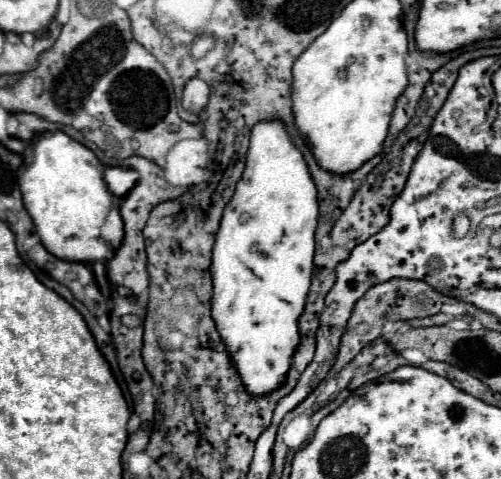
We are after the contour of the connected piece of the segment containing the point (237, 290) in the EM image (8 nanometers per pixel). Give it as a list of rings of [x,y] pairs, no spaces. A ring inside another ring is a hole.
[[[262,120],[250,130],[246,168],[236,192],[224,208],[212,254],[212,318],[234,360],[236,370],[254,396],[268,394],[282,386],[296,346],[300,344],[298,318],[304,310],[314,256],[314,230],[318,222],[318,190],[308,172],[302,152],[294,146],[282,120]]]

